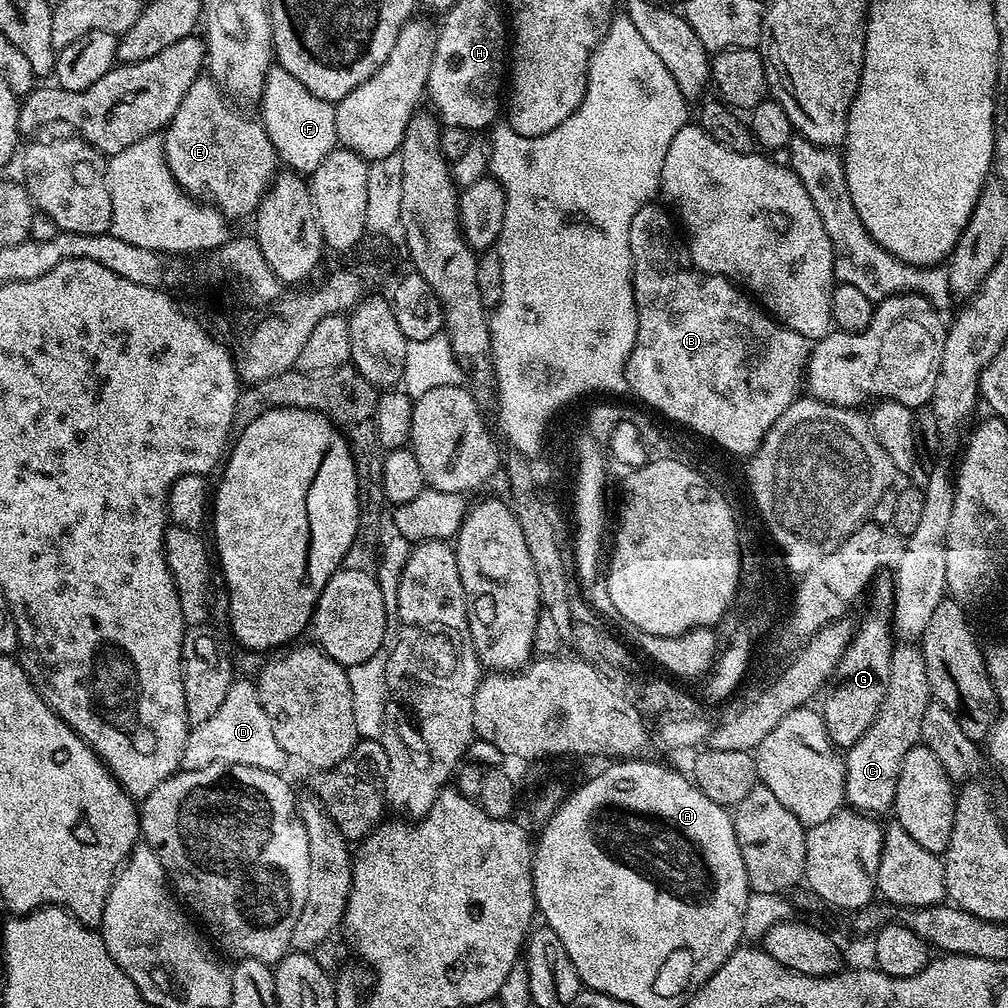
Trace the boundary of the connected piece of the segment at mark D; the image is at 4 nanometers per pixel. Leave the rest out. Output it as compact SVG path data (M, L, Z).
M233 679L230 690L226 690L226 699L222 701L222 706L218 706L218 711L208 721L195 725L189 731L186 750L180 763L181 769L198 770L207 764L249 764L278 773L283 773L284 767L290 764L290 757L282 750L282 746L278 746L278 738L274 738L270 718L266 718L266 710L262 710L262 702L256 697L256 686L251 679Z

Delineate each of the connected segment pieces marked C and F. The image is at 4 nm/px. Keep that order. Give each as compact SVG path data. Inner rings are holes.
M912 642L900 643L892 649L890 686L886 686L886 698L882 698L882 706L866 734L862 734L862 738L858 738L844 756L844 798L847 807L865 814L893 811L902 758L920 744L922 714L926 714L926 706L934 700L926 678L923 647L916 645L915 648Z
M279 66L269 68L258 107L258 119L264 125L277 157L283 163L285 160L288 163L285 165L291 171L310 174L318 170L326 154L330 154L332 149L337 147L334 126L335 103L310 94L310 90L306 90L306 86L302 86L302 82L298 82L298 78L294 78L286 69Z

